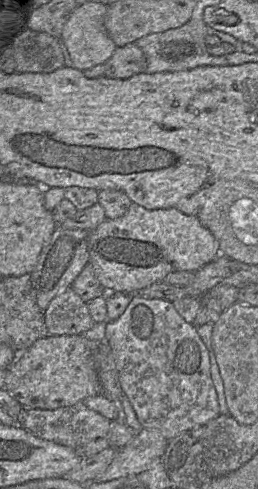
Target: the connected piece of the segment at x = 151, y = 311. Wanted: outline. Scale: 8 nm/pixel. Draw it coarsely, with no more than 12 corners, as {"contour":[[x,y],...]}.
{"contour":[[172,302],[107,321],[123,394],[171,440],[220,414],[208,350]]}

